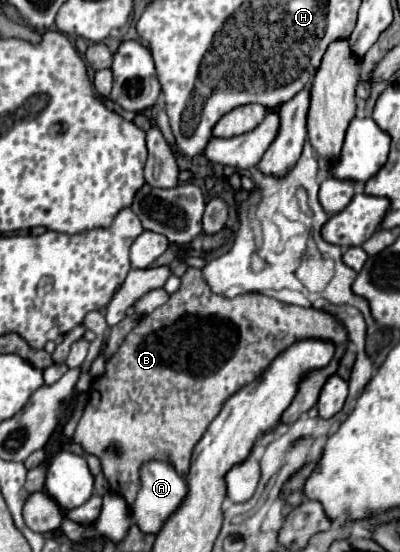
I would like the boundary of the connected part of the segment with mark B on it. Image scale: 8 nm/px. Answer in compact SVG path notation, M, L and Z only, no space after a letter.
M189 268L181 276L181 288L171 294L163 306L141 318L141 322L125 336L119 350L107 360L105 372L93 380L87 406L77 424L73 440L79 442L87 454L93 454L101 460L111 492L123 496L131 506L139 494L139 468L147 460L167 460L173 464L179 476L187 476L191 452L203 438L203 432L207 432L207 424L211 424L211 420L219 414L219 408L223 408L223 400L239 392L243 384L255 380L255 376L259 376L259 372L271 364L269 360L299 340L327 340L335 344L335 356L331 364L325 368L315 368L315 372L307 372L307 376L299 382L295 400L281 416L283 424L295 422L301 414L315 406L321 386L331 374L335 374L339 358L347 346L347 334L341 322L323 310L291 306L267 294L241 294L237 298L225 298L207 288L201 270Z

